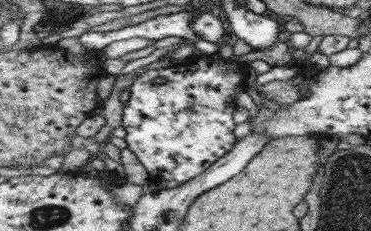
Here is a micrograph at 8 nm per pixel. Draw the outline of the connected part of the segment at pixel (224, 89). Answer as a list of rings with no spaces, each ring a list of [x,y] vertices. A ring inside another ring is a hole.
[[[190,56],[176,66],[147,70],[133,82],[129,87],[130,97],[124,106],[122,126],[127,132],[125,140],[128,148],[148,172],[148,183],[171,179],[179,184],[191,181],[234,148],[237,141],[233,133],[236,126],[233,115],[238,106],[237,94],[244,89],[245,79],[247,77],[237,77],[237,71],[221,59]],[[157,77],[165,78],[166,82],[153,83]]]

